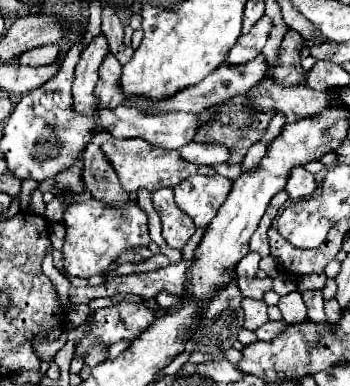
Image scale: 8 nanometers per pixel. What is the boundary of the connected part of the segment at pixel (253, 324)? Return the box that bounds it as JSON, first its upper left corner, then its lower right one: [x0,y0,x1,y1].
[244,298,268,330]

